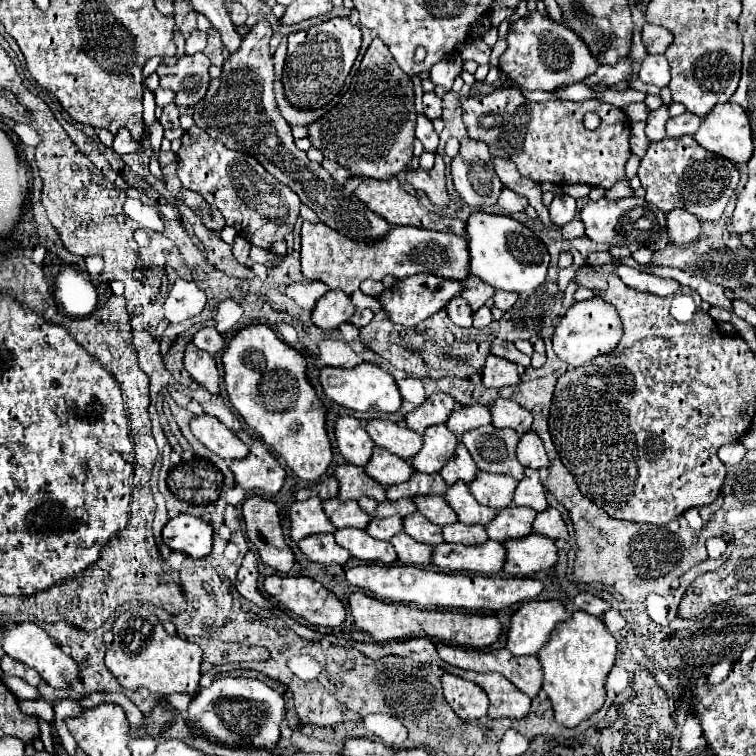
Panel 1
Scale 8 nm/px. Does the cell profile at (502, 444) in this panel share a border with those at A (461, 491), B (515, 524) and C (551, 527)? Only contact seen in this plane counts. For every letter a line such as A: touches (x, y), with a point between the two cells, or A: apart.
A: apart
B: apart
C: apart

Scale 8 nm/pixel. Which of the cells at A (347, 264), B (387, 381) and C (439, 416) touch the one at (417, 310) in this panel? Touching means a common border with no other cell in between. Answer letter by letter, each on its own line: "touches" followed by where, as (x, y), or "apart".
A: touches (433, 274)
B: apart
C: apart

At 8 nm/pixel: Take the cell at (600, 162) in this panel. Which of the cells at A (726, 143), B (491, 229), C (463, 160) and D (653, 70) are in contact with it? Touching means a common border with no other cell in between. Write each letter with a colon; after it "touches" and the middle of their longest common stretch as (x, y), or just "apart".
A: apart
B: apart
C: touches (484, 143)
D: apart

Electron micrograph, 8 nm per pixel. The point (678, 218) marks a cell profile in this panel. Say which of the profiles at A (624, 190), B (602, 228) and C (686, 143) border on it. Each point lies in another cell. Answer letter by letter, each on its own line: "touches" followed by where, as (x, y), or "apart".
A: apart
B: touches (667, 228)
C: touches (686, 211)

